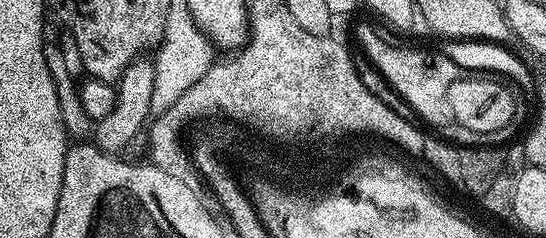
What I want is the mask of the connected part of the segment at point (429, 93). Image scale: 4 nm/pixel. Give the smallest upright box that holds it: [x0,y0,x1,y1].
[357,23,463,127]

